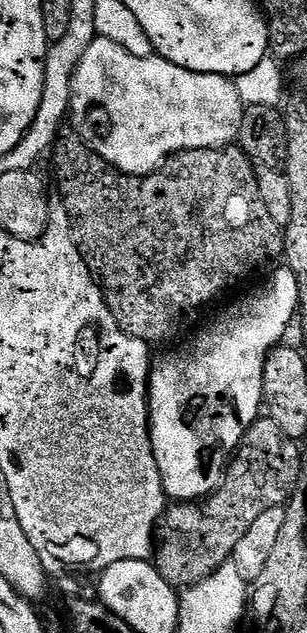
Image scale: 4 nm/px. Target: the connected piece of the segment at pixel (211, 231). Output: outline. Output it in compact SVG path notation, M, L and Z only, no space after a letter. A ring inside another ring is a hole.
M77 132L59 136L54 142L52 156L54 165L58 168L58 193L62 196L61 208L66 210L70 217L70 228L74 235L74 241L78 244L78 250L82 252L84 263L90 269L90 274L97 281L102 291L102 300L112 311L116 323L128 335L147 343L154 341L166 341L182 325L182 320L189 313L205 307L209 301L214 301L229 285L242 281L245 277L253 275L257 269L265 265L273 266L274 260L281 258L284 253L284 229L283 226L268 215L268 207L264 207L264 199L260 199L260 187L254 174L256 168L253 161L237 147L223 147L220 149L186 149L183 153L173 153L164 164L146 177L137 177L131 173L122 173L115 165L107 163L103 157L91 151L90 146L81 140Z

